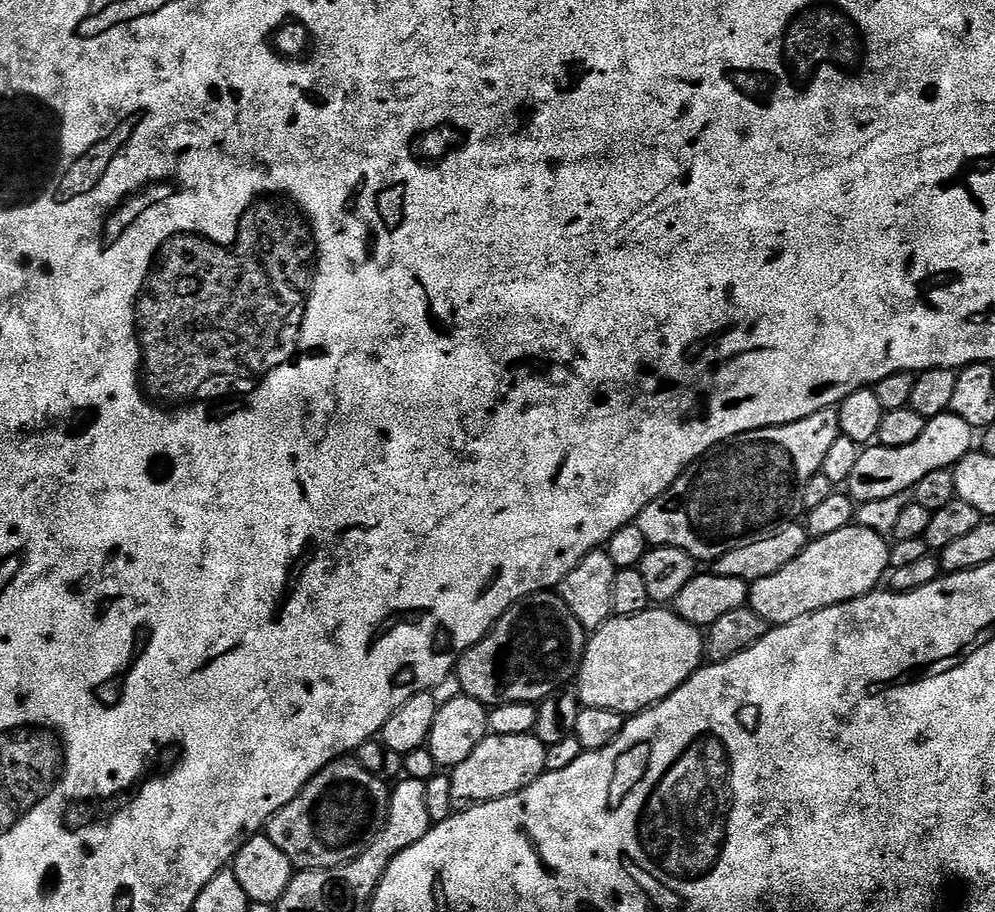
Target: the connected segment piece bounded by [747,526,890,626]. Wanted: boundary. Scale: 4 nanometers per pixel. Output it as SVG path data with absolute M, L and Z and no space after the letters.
M859 526L813 539L802 554L790 562L790 566L782 566L782 570L778 570L778 574L770 574L770 578L751 581L747 607L753 608L768 625L779 626L835 604L867 596L869 592L877 591L882 574L890 567L889 547L885 537Z

